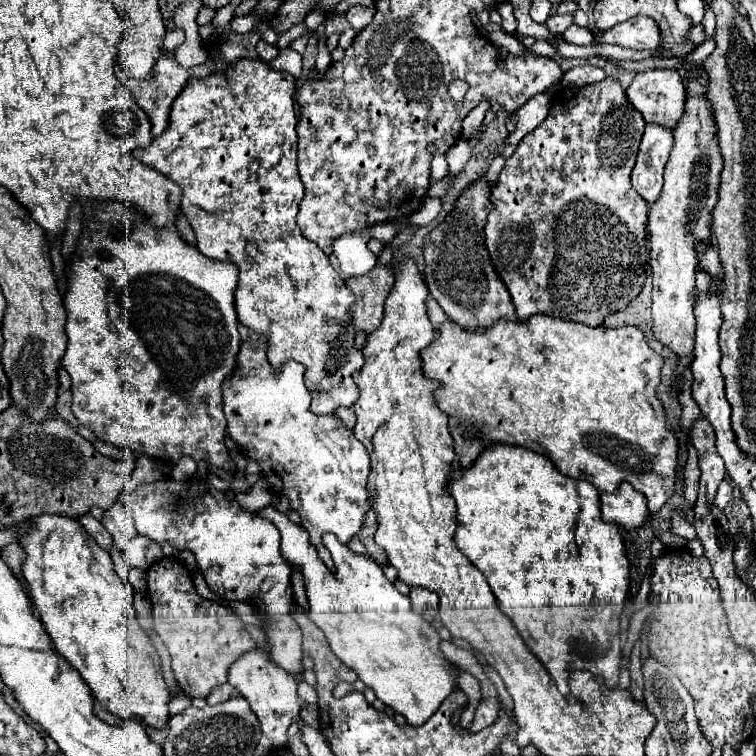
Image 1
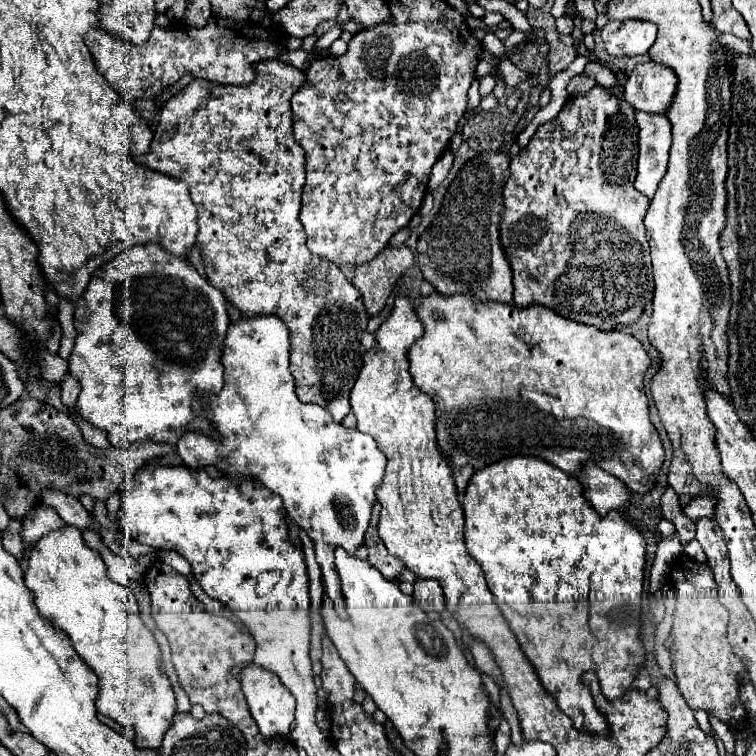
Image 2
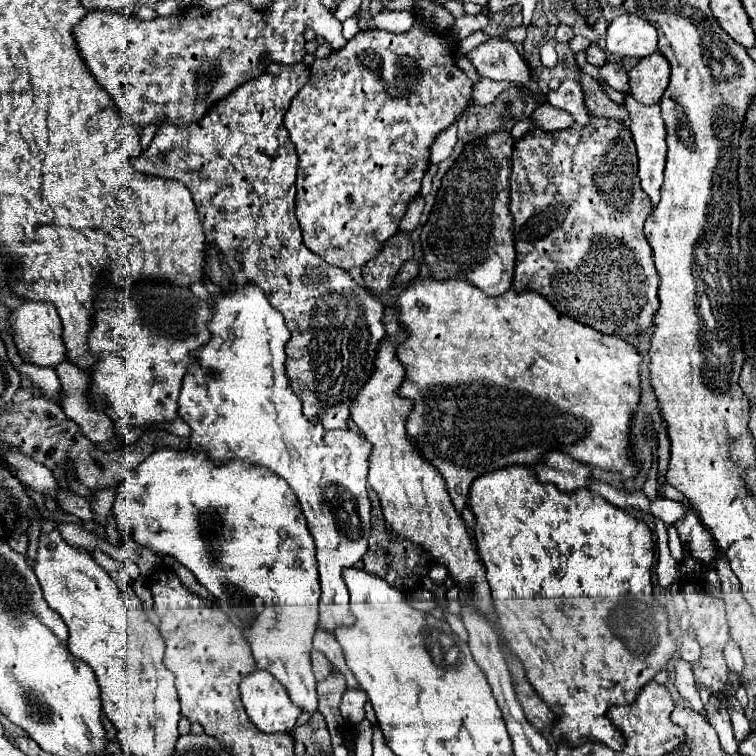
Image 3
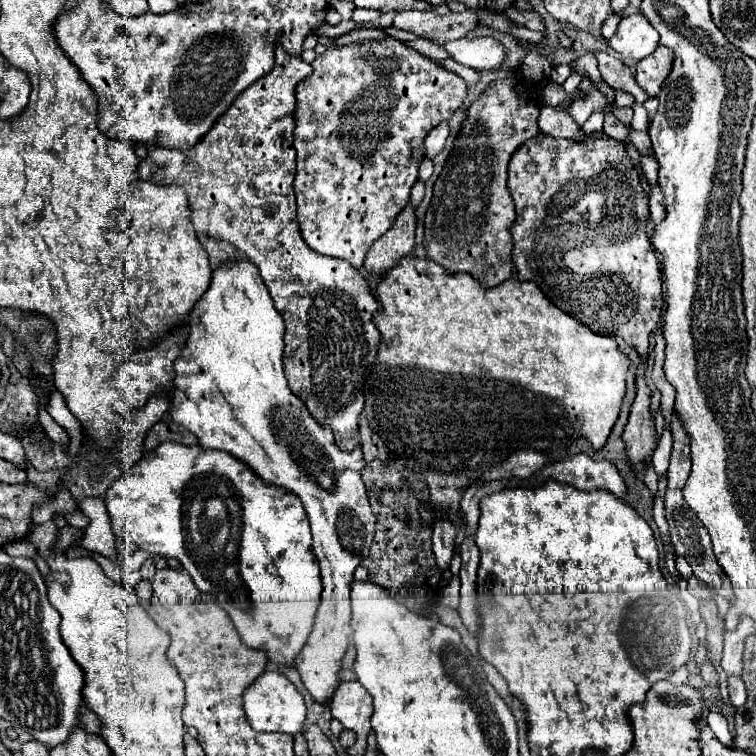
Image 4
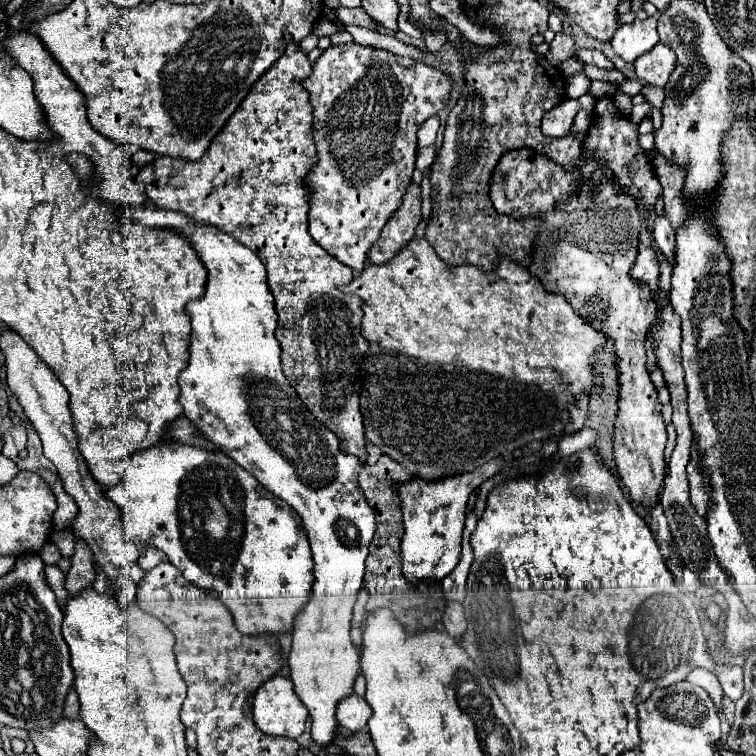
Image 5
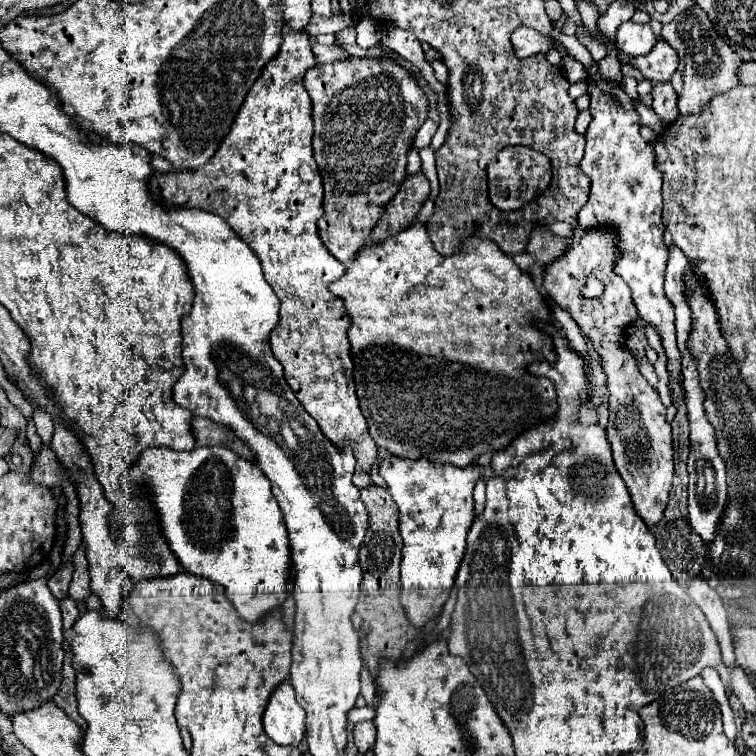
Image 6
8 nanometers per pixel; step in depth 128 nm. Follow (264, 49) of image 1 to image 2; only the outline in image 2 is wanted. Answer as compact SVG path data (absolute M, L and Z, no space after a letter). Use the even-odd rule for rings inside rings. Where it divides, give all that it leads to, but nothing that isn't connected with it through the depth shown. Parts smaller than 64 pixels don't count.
M292 50L292 52L282 52L280 54L280 60L290 62L296 68L304 68L306 66L306 58L308 58L306 50Z

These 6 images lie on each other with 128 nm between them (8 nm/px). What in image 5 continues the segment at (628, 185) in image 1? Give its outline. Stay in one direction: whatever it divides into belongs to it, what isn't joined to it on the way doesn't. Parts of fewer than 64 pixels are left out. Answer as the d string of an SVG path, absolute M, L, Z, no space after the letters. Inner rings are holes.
M530 148L506 152L492 172L490 200L500 214L514 218L538 216L542 220L542 230L534 242L532 266L528 268L530 274L536 276L548 292L562 294L584 322L614 340L620 384L612 440L614 462L630 500L654 508L666 478L662 404L648 376L644 350L646 332L656 320L656 304L644 284L628 278L638 252L642 214L636 210L636 202L620 194L612 182L598 182L598 194L588 196L580 164L584 164L584 156L576 160L572 170L566 170ZM572 188L582 188L580 198L568 198L568 190Z

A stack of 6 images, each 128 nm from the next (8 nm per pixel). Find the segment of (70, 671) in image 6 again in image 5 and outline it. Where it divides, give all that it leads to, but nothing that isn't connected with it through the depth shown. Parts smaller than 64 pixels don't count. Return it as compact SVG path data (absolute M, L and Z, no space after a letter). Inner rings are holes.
M74 686L68 690L68 696L66 696L66 704L64 704L64 718L78 718L78 696L76 696L76 690Z

